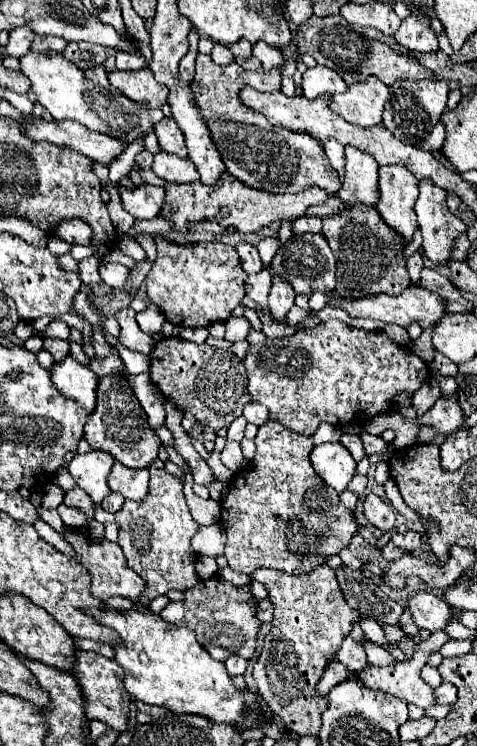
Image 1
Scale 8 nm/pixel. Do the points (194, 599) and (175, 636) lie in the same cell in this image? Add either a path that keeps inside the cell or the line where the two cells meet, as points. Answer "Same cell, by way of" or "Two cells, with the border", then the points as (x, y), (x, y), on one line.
Two cells, with the border (160, 614), (169, 623), (192, 629), (192, 632), (195, 632), (199, 645), (202, 645), (203, 649), (206, 649), (207, 653), (211, 654)

